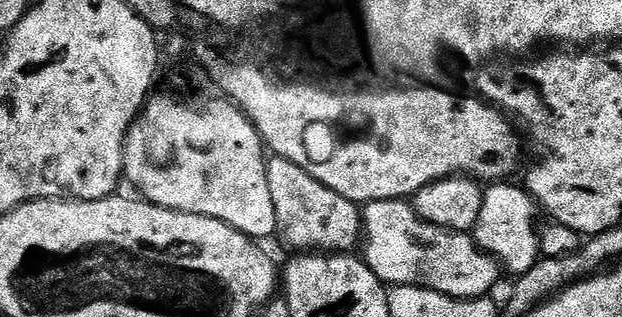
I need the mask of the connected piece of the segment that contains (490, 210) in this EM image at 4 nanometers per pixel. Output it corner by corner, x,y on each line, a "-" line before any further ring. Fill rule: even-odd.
493,182
484,189
483,206
479,210
477,225
471,235
488,256
494,256
506,273
513,272
514,277
527,274
539,258
539,232
533,229
533,219
539,213
539,205
524,187
517,188
513,182

